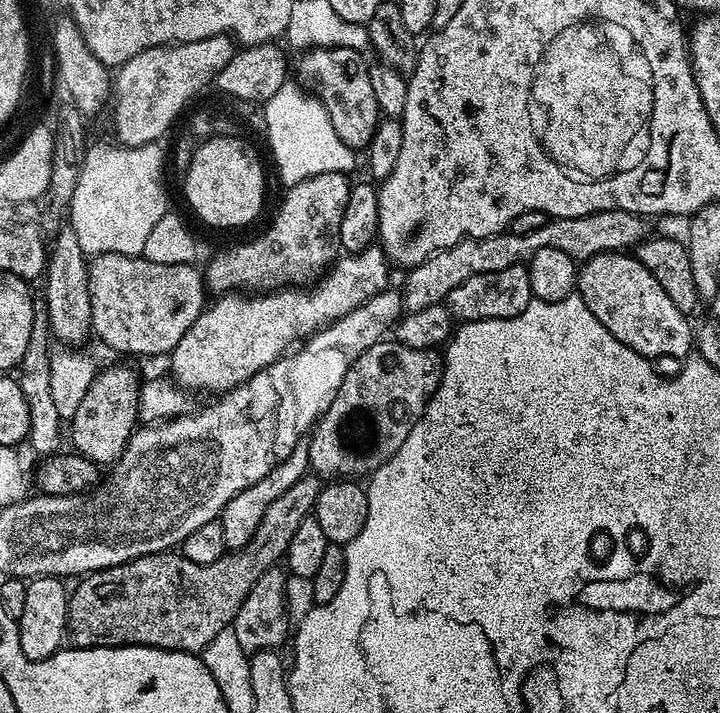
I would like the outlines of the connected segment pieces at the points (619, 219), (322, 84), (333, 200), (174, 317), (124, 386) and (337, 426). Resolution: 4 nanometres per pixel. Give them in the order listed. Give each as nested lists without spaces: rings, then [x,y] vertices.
[[[606,210],[578,218],[550,218],[545,224],[538,226],[538,230],[530,230],[530,234],[514,234],[505,230],[490,237],[465,239],[453,248],[436,251],[413,267],[407,273],[408,281],[402,287],[402,300],[408,312],[417,312],[431,304],[439,304],[447,301],[450,290],[454,290],[454,286],[462,286],[466,278],[474,274],[506,270],[519,264],[527,265],[528,260],[534,258],[538,250],[546,250],[546,246],[554,246],[554,250],[570,254],[570,258],[577,262],[589,260],[602,252],[628,250],[647,237],[645,224],[645,217],[636,216],[633,212]]]
[[[317,46],[305,51],[301,55],[304,57],[300,60],[298,80],[307,91],[319,95],[330,122],[334,122],[334,130],[338,130],[338,138],[352,149],[360,150],[370,144],[382,113],[370,86],[369,65],[364,64],[363,58],[356,52],[359,51],[352,46],[326,49]]]
[[[342,172],[318,174],[302,182],[291,185],[276,212],[276,217],[268,224],[265,232],[257,234],[245,244],[236,244],[233,248],[224,248],[208,264],[206,280],[209,285],[217,284],[220,290],[279,290],[285,286],[298,286],[306,280],[315,281],[324,275],[326,269],[341,255],[340,223],[342,210],[346,210],[346,198],[350,198],[352,184]]]
[[[118,253],[93,255],[88,264],[89,300],[92,307],[91,331],[116,352],[129,352],[132,356],[167,357],[182,342],[182,334],[194,326],[206,307],[204,288],[206,280],[196,266],[189,264],[163,265],[145,260],[143,255],[123,256]]]
[[[126,366],[101,369],[70,418],[70,436],[75,446],[73,449],[98,466],[110,466],[120,457],[125,442],[137,425],[138,417],[139,383],[135,372]]]
[[[395,338],[370,346],[346,370],[334,402],[311,429],[306,457],[312,463],[311,471],[321,478],[360,478],[356,476],[376,472],[406,442],[406,434],[418,422],[443,373],[439,351],[411,348]]]

